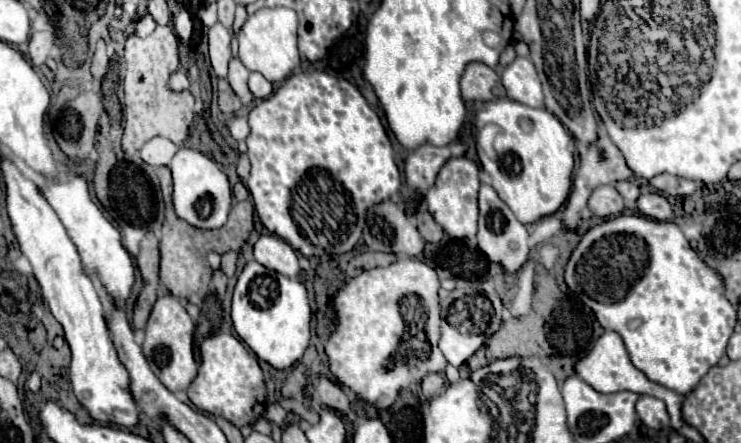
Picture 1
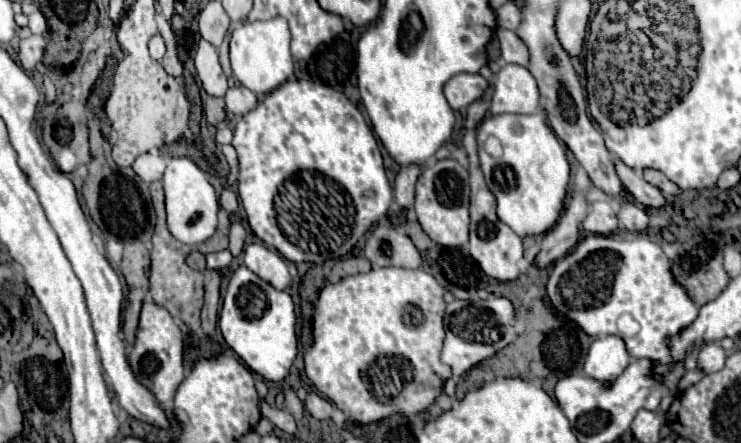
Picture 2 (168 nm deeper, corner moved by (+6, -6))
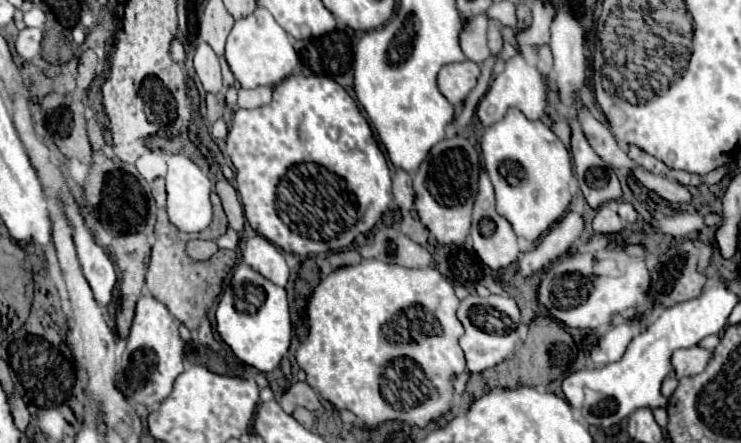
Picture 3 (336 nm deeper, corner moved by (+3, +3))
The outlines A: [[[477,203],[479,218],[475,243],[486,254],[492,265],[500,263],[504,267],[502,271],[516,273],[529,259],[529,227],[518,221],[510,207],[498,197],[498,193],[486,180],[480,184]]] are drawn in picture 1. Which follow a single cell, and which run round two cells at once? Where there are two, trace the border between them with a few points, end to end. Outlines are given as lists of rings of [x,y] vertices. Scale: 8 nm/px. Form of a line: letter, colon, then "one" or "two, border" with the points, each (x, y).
A: one

